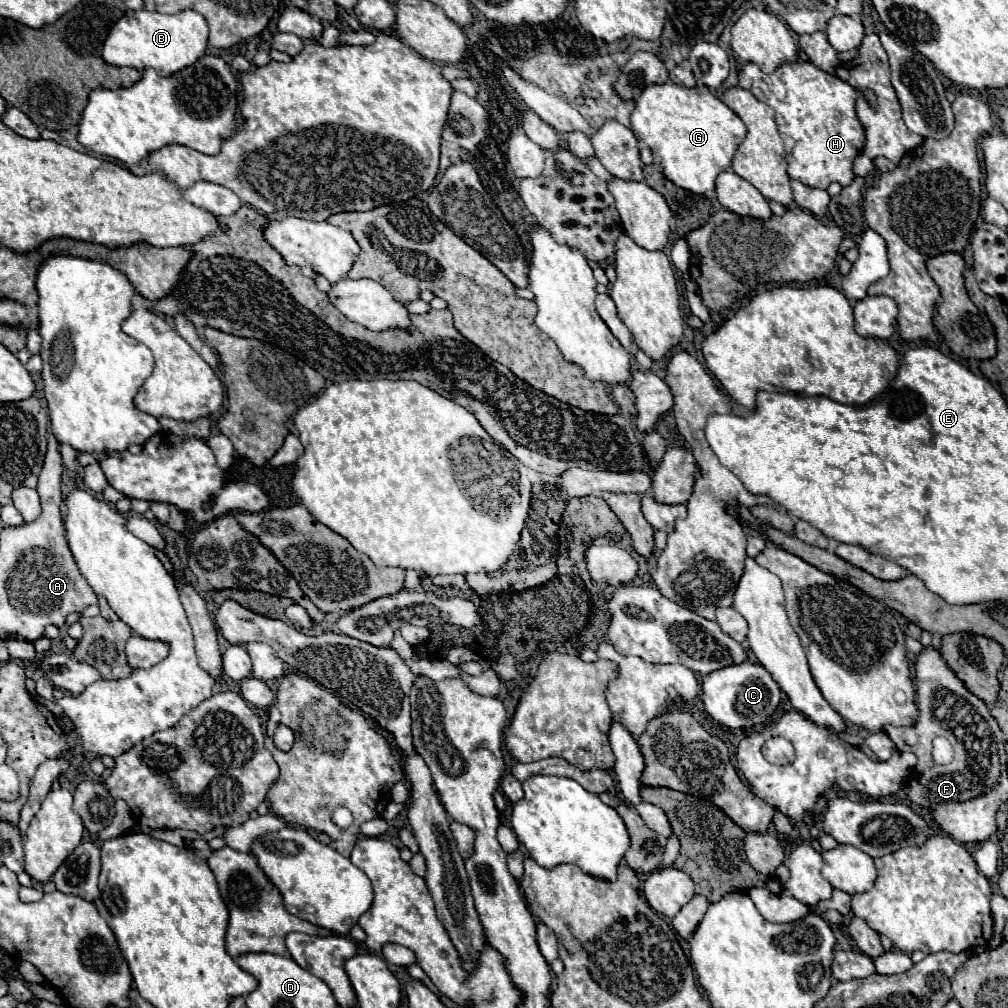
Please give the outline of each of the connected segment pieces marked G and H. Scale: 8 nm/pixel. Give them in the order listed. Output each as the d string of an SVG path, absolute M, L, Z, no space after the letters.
M673 82L647 86L635 102L635 110L631 114L631 130L633 134L649 146L653 156L657 156L665 178L669 178L675 186L685 188L693 194L709 194L715 190L715 178L731 168L731 160L745 140L745 124L743 120L727 108L717 96L709 92L707 86L683 88Z
M811 62L803 64L781 64L773 74L765 74L759 70L757 64L745 64L739 72L739 88L749 90L757 100L763 104L771 106L775 110L775 120L779 134L785 142L785 152L787 152L787 174L793 180L799 180L805 186L813 188L827 188L831 182L839 182L841 186L849 186L855 178L853 174L853 160L861 154L861 148L865 144L865 128L857 118L855 104L857 98L865 96L865 92L859 92L845 80L837 78L835 74L823 72L821 68L813 66Z

